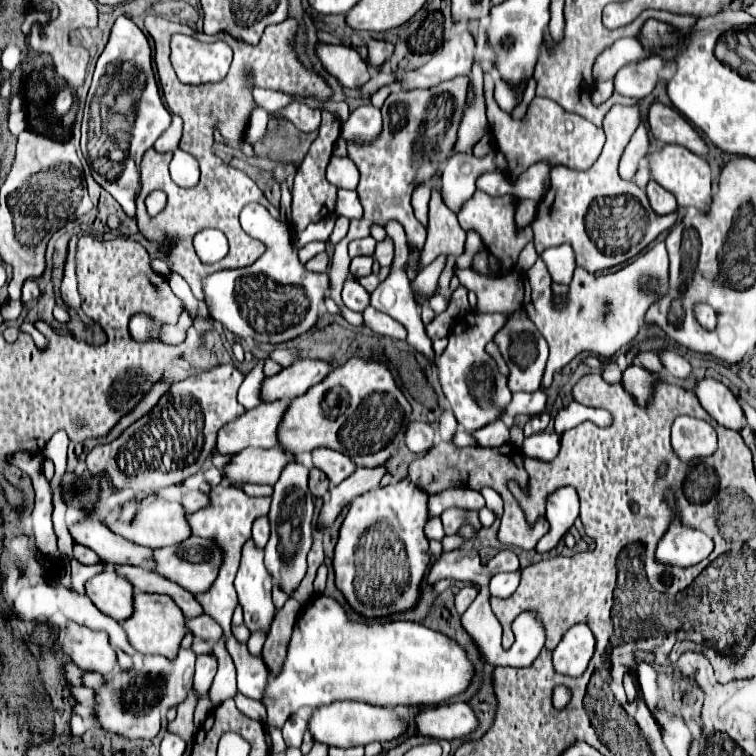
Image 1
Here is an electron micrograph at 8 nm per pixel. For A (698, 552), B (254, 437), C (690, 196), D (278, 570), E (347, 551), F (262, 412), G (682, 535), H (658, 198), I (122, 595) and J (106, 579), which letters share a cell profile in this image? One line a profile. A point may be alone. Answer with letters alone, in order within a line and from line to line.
A G
B F
C
D
E
H
I J

